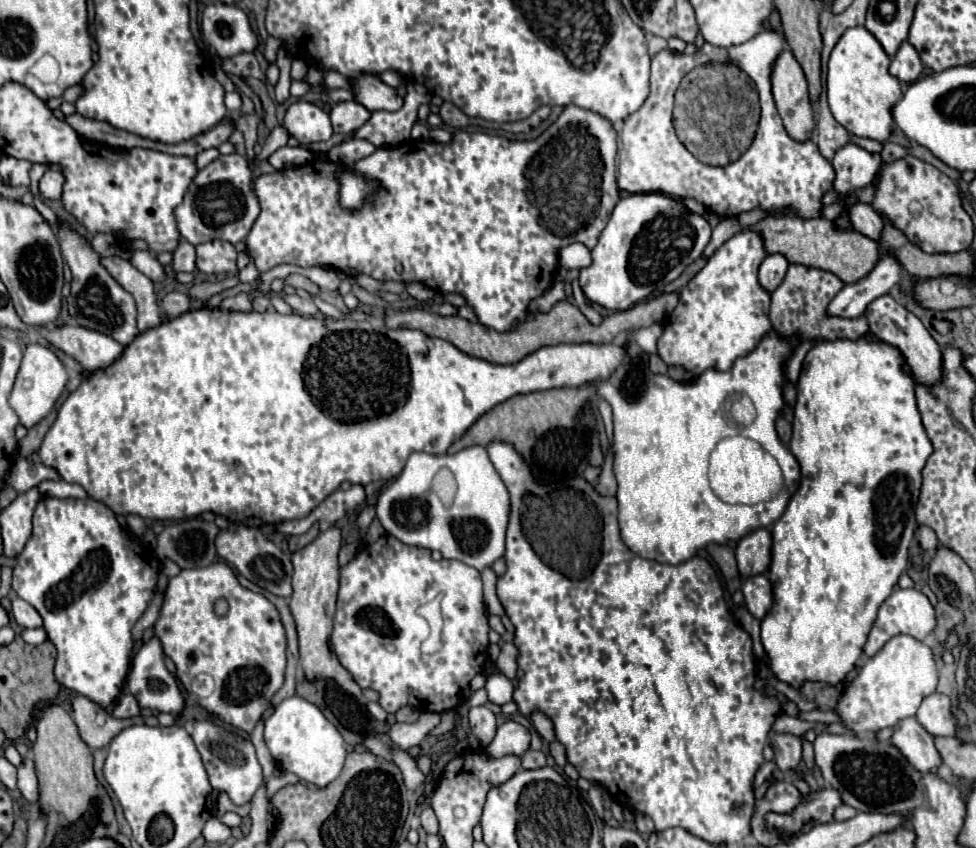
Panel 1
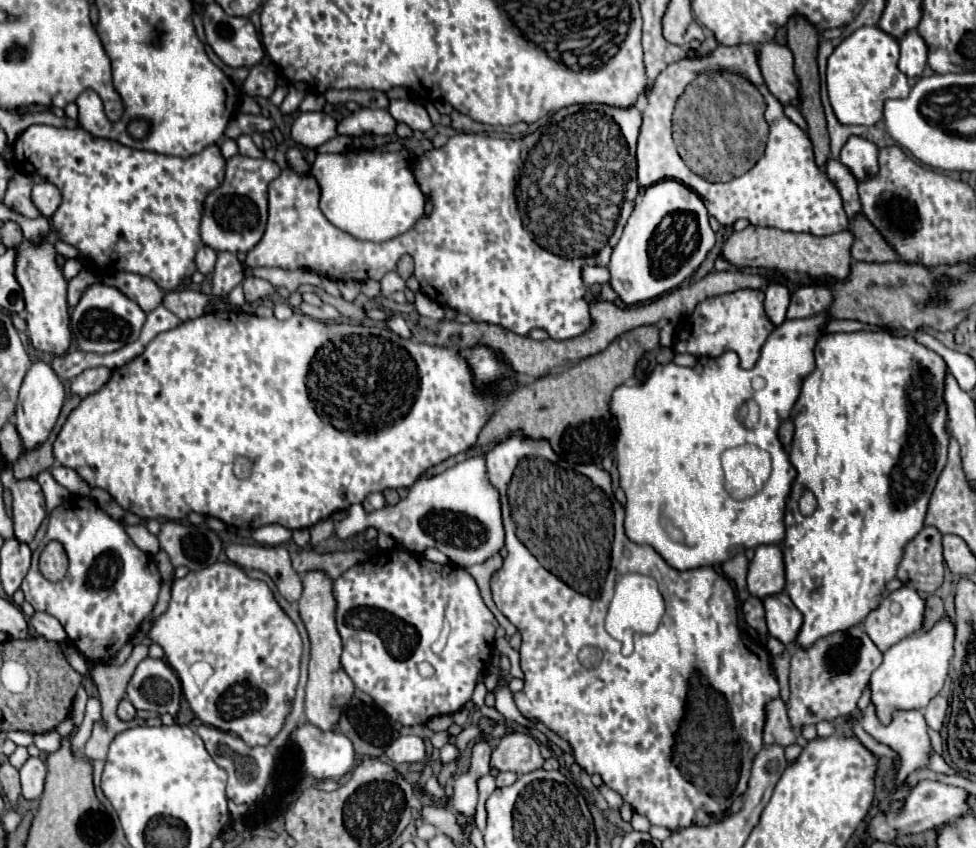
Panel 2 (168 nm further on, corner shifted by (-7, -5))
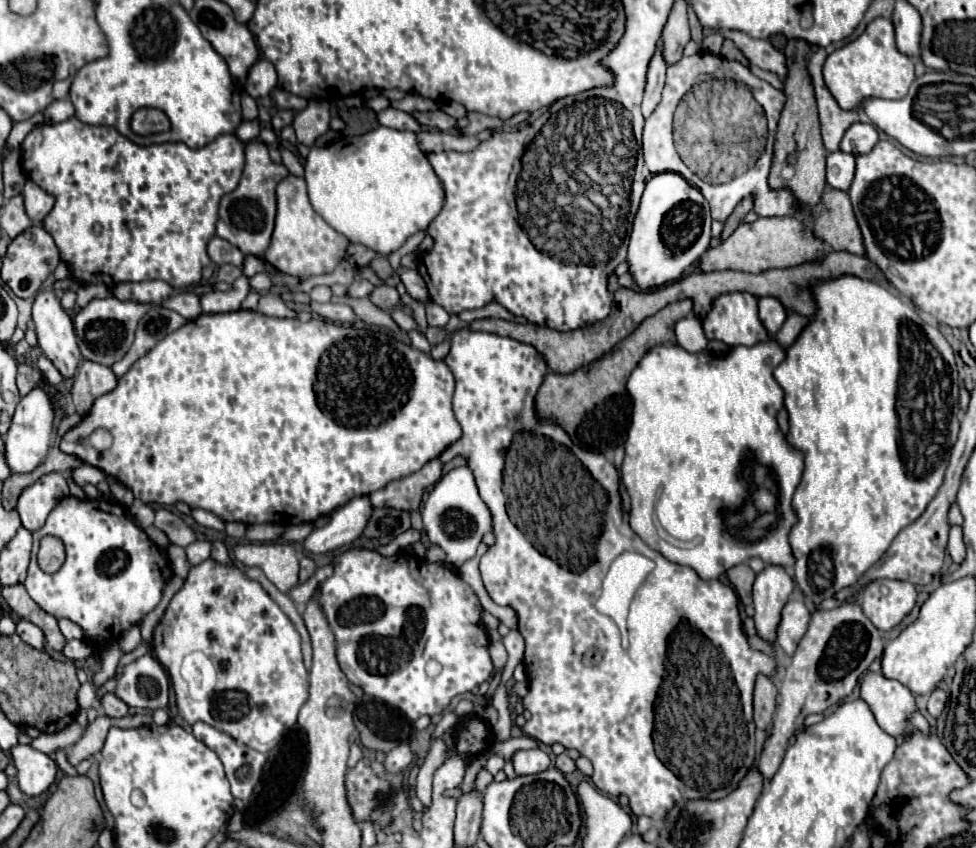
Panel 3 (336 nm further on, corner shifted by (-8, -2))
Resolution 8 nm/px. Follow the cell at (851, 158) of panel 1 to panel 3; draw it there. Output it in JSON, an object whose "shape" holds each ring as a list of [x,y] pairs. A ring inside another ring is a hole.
{"shape":[[[853,124],[843,140],[841,140],[841,150],[847,152],[847,154],[853,154],[853,156],[859,156],[859,154],[867,154],[875,144],[877,144],[877,130],[875,126],[869,126],[869,124]]]}

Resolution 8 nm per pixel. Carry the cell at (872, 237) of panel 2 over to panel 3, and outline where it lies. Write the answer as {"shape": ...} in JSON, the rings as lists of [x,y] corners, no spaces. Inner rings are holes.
{"shape":[[[827,190],[821,204],[823,210],[813,222],[815,236],[823,238],[823,242],[833,250],[865,256],[863,236],[855,220],[849,196],[841,190]]]}

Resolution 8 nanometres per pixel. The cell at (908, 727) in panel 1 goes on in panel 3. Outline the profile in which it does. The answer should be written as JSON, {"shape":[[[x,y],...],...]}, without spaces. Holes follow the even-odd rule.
{"shape":[[[873,672],[863,674],[859,688],[877,724],[893,738],[903,736],[911,726],[911,716],[917,712],[915,696],[903,684]]]}

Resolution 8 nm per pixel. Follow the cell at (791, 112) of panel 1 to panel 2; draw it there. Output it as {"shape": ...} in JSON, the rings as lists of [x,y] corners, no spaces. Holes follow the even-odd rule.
{"shape":[[[778,43],[756,45],[758,65],[766,87],[780,103],[798,107],[798,81],[794,75],[794,57],[788,47]]]}

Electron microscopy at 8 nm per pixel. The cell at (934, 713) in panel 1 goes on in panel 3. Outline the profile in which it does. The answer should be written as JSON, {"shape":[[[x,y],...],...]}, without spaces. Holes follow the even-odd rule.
{"shape":[[[933,690],[933,694],[931,694],[931,698],[929,698],[929,702],[927,702],[927,710],[929,710],[929,714],[933,716],[933,718],[939,718],[939,714],[943,712],[943,708],[945,708],[945,702],[947,702],[947,694],[943,692],[943,690]]]}

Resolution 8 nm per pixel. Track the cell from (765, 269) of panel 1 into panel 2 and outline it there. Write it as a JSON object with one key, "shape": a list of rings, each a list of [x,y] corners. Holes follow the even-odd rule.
{"shape":[[[770,283],[766,289],[766,299],[764,299],[764,311],[770,323],[776,327],[786,321],[786,309],[790,305],[790,291],[782,283]]]}

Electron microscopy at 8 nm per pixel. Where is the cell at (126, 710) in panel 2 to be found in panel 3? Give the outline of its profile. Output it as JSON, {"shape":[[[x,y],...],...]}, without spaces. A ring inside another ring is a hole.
{"shape":[[[105,694],[101,704],[103,704],[103,712],[113,718],[123,718],[129,712],[129,706],[121,698],[117,698],[115,694]]]}

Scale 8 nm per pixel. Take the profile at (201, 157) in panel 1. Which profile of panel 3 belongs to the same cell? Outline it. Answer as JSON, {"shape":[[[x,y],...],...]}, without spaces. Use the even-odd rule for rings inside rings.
{"shape":[[[253,120],[253,122],[243,122],[237,130],[235,130],[235,136],[241,140],[241,142],[249,142],[249,140],[255,140],[259,136],[259,122]]]}

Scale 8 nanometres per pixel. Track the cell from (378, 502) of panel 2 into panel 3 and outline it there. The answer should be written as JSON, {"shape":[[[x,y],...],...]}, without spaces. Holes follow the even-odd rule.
{"shape":[[[435,458],[423,466],[423,470],[403,478],[389,482],[385,488],[371,494],[371,504],[375,508],[395,508],[395,510],[417,510],[421,494],[427,486],[435,484],[441,478],[441,462]]]}

